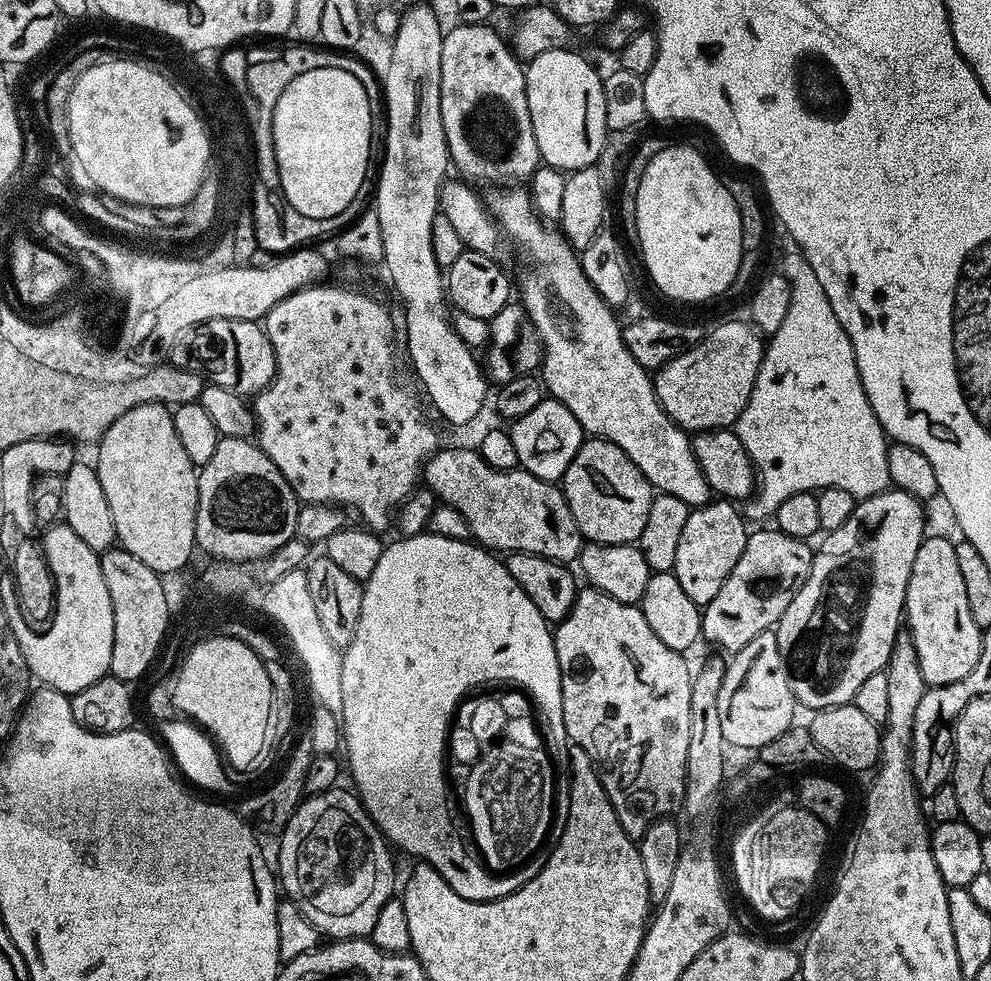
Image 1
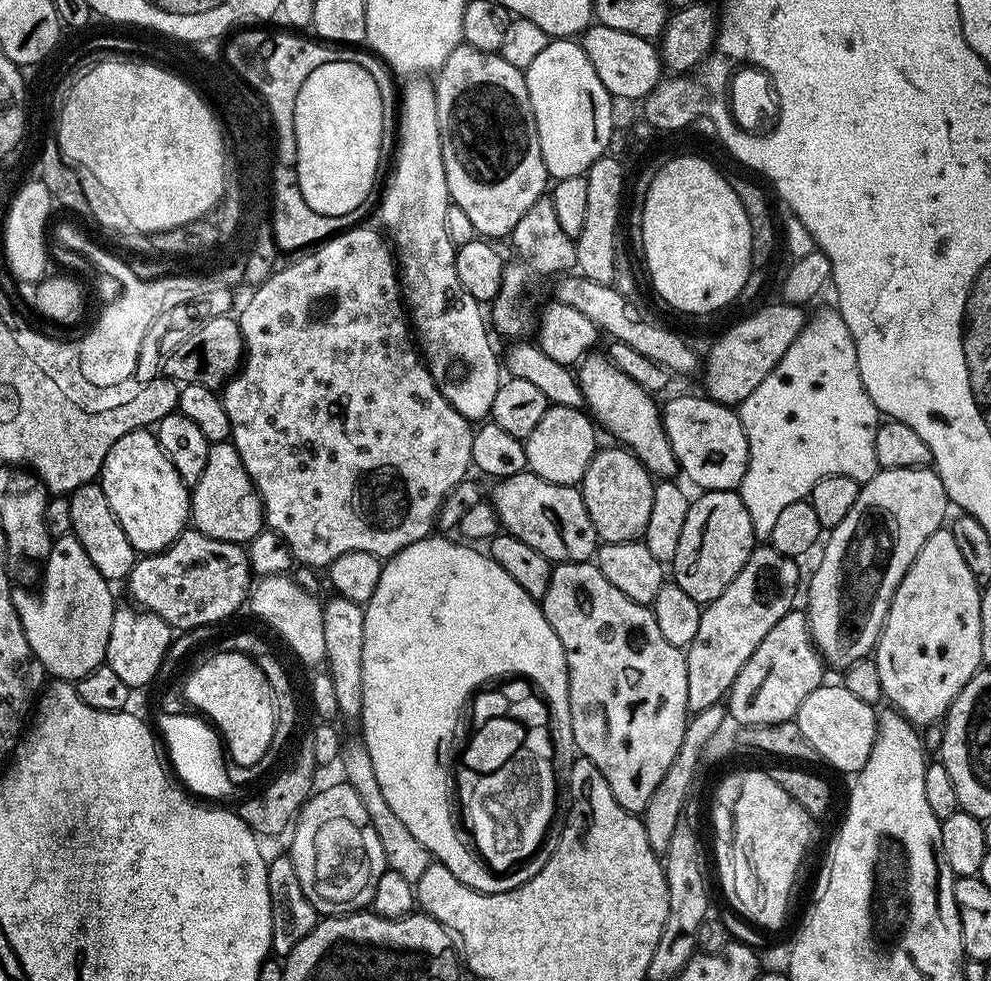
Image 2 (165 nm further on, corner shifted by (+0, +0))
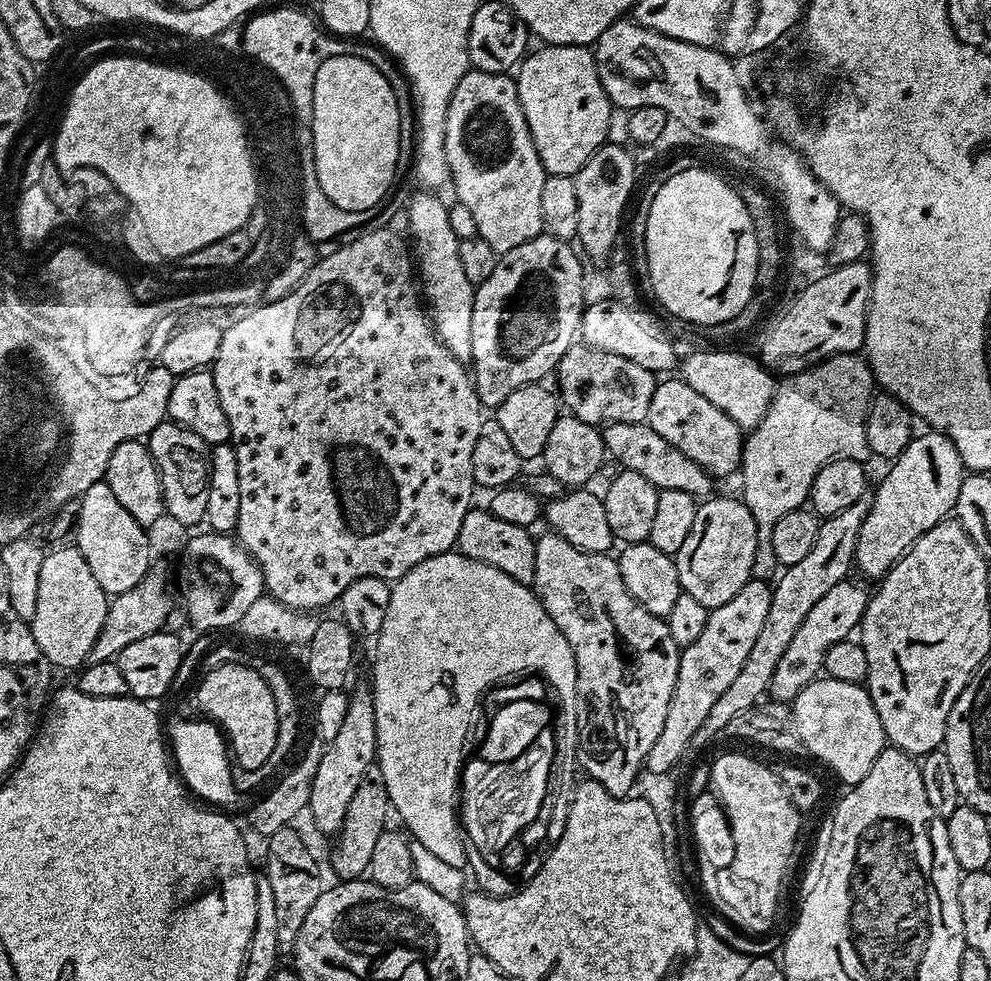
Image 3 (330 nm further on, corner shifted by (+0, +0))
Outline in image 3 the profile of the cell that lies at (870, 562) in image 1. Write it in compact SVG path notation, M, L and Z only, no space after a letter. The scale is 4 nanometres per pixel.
M924 430L924 433L913 435L912 441L902 450L902 454L891 461L888 473L880 480L880 485L871 493L872 505L862 522L862 530L858 530L856 543L855 567L860 568L859 575L883 577L889 568L893 568L900 557L907 552L908 547L917 540L926 530L938 526L938 522L949 519L953 515L958 502L958 489L966 475L966 469L954 442L948 436L935 430Z

